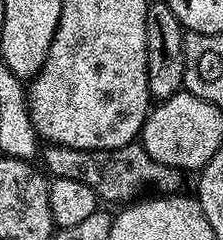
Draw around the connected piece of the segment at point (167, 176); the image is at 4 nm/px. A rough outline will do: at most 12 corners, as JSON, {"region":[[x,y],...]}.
{"region":[[132,142],[113,150],[47,144],[51,178],[77,178],[100,201],[175,194],[184,173]]}

